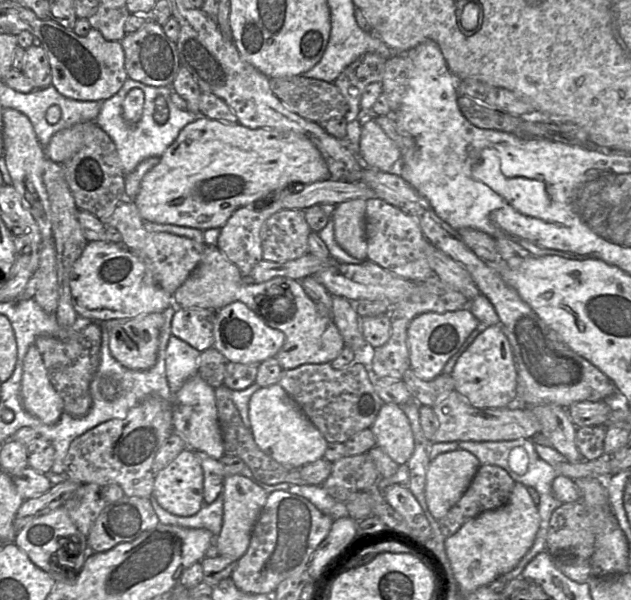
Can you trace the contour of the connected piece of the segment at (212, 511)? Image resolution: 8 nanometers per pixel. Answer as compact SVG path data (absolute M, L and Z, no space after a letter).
M223 492L210 504L204 504L198 513L189 517L173 515L163 509L154 497L150 497L151 505L159 519L164 525L175 525L192 529L207 529L214 537L218 537L222 530L224 500Z

